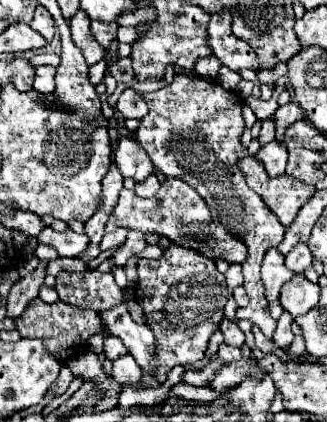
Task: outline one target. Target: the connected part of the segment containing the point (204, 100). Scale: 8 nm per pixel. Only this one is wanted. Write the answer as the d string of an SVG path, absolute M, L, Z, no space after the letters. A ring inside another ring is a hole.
M176 74L174 82L160 88L158 92L144 94L150 114L142 118L138 128L138 142L148 152L154 166L164 176L184 178L208 204L212 218L222 222L232 234L240 236L248 246L248 260L242 264L243 286L248 292L246 308L238 308L236 318L248 318L260 330L272 338L276 330L276 320L268 314L268 302L264 298L264 284L260 276L260 264L268 248L278 246L284 238L284 226L276 220L270 208L252 192L244 176L240 174L236 162L248 154L248 148L240 144L240 134L244 130L242 100L234 90L224 90L214 80L188 78Z

